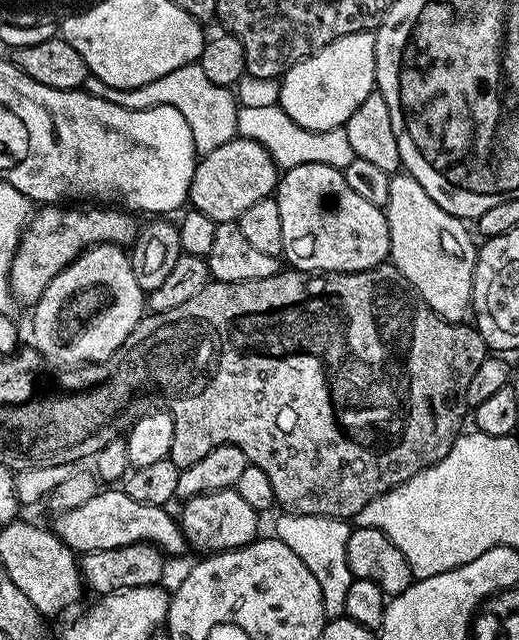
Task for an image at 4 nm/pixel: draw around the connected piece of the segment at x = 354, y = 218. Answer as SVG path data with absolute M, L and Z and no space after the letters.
M305 163L301 167L286 170L280 176L273 194L281 211L282 256L292 270L305 273L352 273L384 264L391 256L389 223L382 208L374 206L353 191L343 178L342 169L334 169L325 163Z

